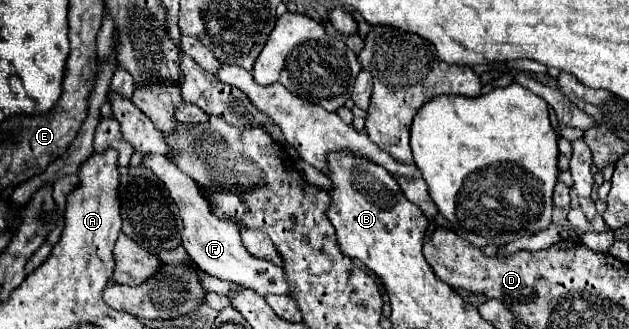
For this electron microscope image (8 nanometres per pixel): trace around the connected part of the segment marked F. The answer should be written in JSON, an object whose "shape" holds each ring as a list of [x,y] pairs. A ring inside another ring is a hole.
{"shape":[[[143,156],[141,166],[151,170],[165,184],[171,198],[175,200],[179,214],[181,214],[181,220],[183,220],[183,226],[185,226],[183,248],[187,250],[187,254],[195,260],[195,264],[199,268],[203,268],[205,272],[209,272],[221,280],[239,282],[243,286],[249,286],[255,292],[259,292],[261,296],[289,294],[289,286],[287,286],[287,280],[283,276],[283,270],[267,260],[259,260],[259,258],[251,256],[241,244],[239,228],[233,222],[217,218],[217,214],[213,214],[211,206],[203,198],[197,184],[187,174],[183,174],[171,160],[167,160],[163,156]]]}

